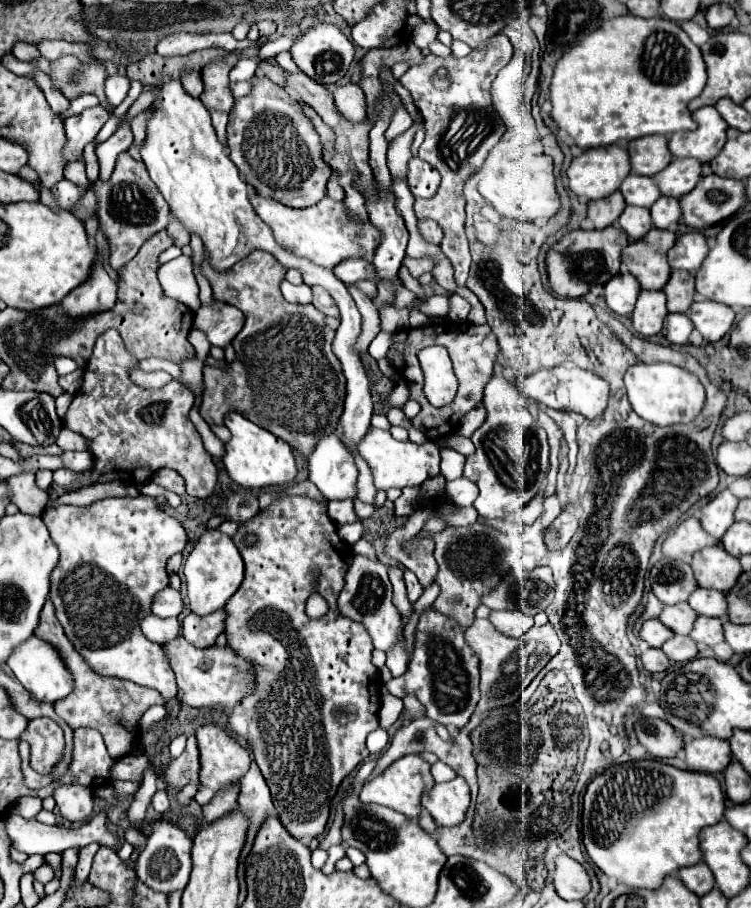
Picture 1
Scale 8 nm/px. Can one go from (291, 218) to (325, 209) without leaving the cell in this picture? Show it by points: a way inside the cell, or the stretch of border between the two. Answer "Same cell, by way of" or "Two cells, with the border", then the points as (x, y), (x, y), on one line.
Same cell, by way of (313, 219)

